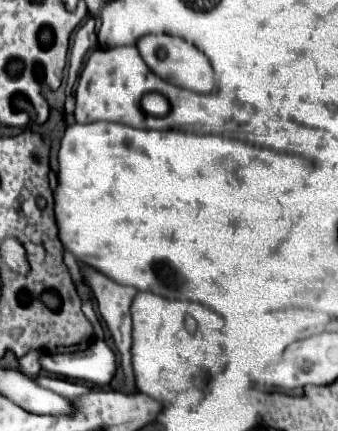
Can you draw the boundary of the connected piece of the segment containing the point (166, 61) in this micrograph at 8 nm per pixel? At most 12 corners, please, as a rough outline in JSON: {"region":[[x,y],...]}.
{"region":[[144,35],[146,65],[168,83],[214,91],[214,69],[174,35]]}

